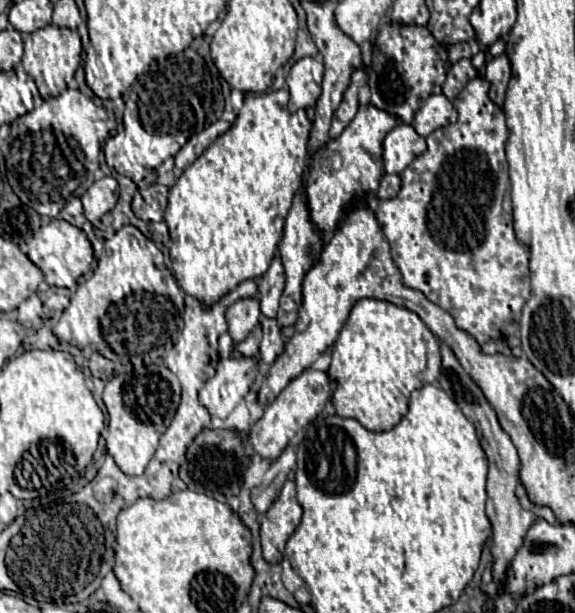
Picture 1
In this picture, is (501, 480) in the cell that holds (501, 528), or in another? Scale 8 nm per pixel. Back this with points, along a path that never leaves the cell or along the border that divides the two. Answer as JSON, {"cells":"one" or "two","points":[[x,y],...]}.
{"cells":"one","points":[[502,504]]}

